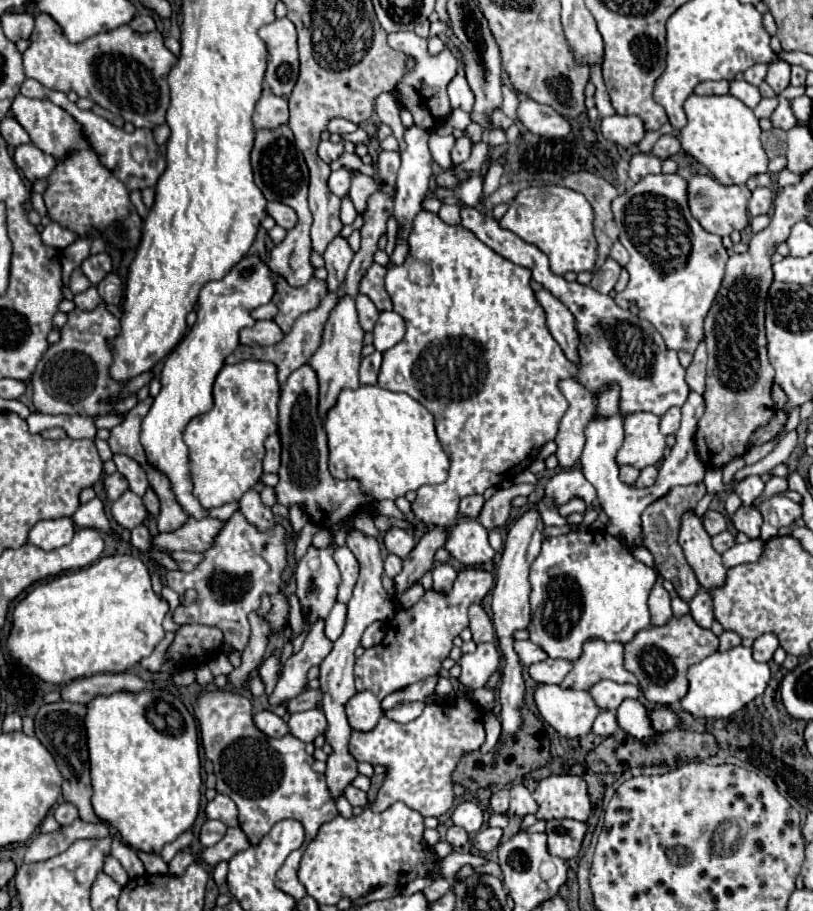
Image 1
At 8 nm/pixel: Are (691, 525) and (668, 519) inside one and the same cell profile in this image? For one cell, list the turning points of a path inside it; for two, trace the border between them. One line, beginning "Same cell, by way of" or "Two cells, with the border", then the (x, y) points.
Two cells, with the border (693, 510), (682, 517), (678, 541), (683, 549), (686, 561), (692, 568), (692, 571), (694, 571), (694, 575), (701, 588)

